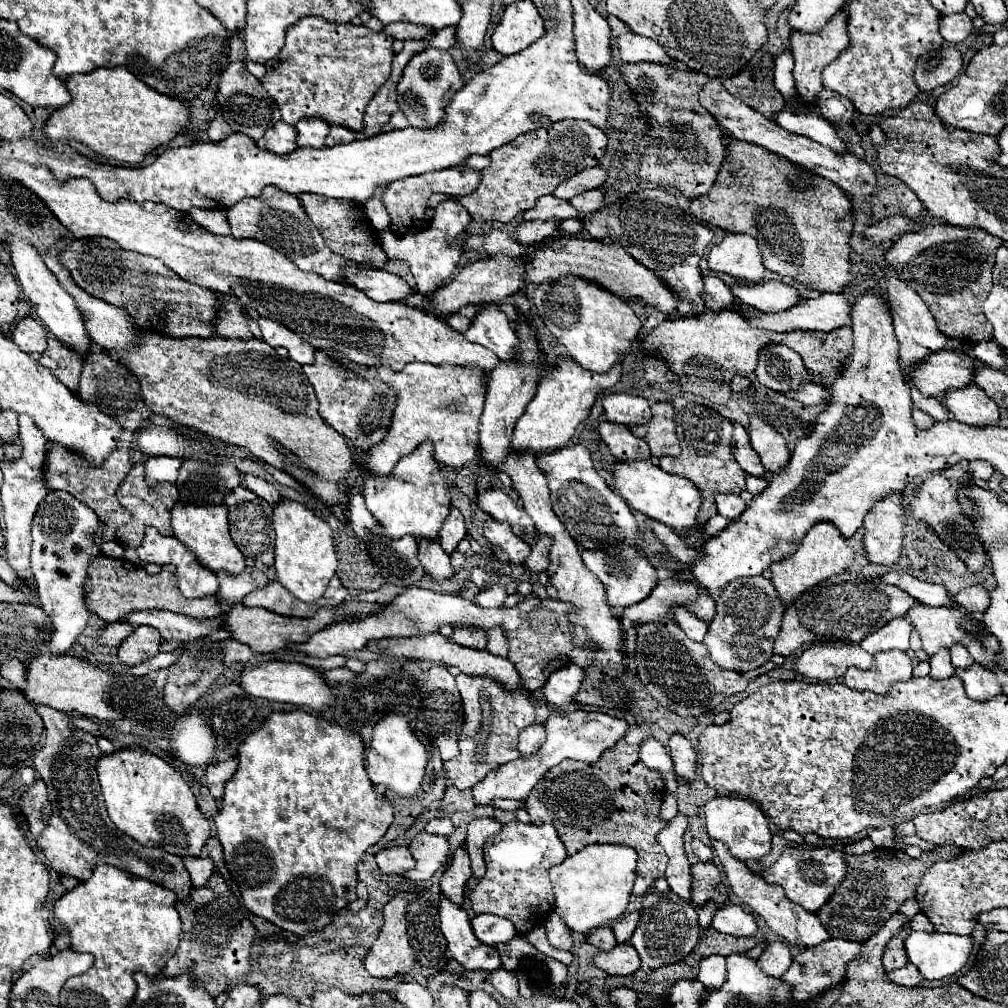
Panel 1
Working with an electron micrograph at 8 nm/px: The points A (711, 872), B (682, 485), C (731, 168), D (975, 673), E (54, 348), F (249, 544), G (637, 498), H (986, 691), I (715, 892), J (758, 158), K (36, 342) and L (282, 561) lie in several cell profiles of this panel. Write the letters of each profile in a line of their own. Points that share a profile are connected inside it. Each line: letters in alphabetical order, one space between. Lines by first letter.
A I
B G
C J
D H
E
F
K
L

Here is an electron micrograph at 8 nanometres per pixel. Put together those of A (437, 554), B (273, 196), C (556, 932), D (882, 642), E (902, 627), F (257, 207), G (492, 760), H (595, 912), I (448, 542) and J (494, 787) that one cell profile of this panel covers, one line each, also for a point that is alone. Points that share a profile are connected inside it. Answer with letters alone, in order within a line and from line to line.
A
B F
C
D E
G
H
I
J

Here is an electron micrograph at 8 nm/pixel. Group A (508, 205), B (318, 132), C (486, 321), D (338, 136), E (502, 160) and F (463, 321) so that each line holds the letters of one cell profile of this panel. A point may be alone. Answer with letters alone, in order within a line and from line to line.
A E
B
C
D
F

